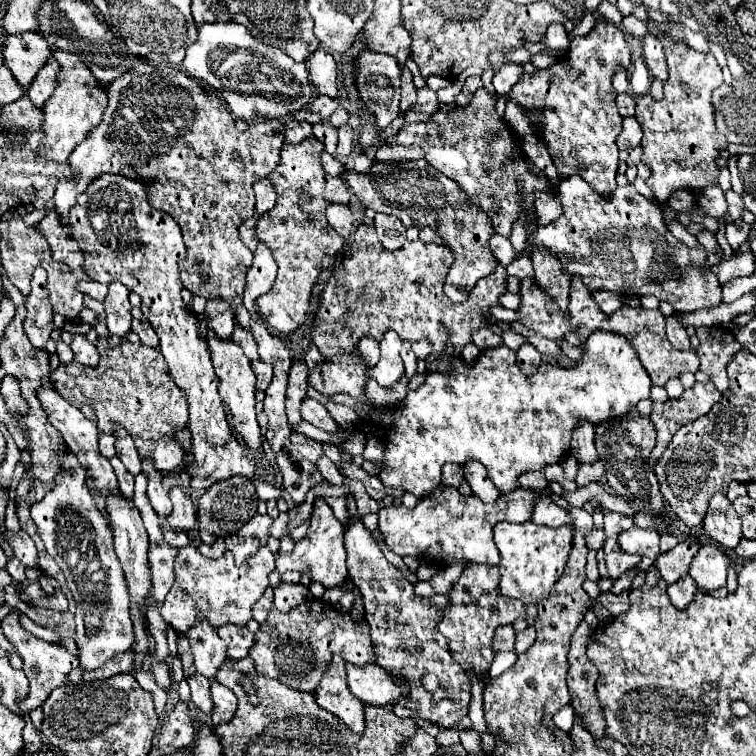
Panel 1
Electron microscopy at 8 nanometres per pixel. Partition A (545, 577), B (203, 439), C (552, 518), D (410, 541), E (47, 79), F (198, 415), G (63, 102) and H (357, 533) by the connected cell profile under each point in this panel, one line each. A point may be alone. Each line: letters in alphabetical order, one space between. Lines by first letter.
A
B F
C
D
E
G
H

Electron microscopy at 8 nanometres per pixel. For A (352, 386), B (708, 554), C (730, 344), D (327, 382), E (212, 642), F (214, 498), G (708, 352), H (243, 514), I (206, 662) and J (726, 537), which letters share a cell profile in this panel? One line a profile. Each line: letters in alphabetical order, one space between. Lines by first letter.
A D
B
C G
E I
F H
J

